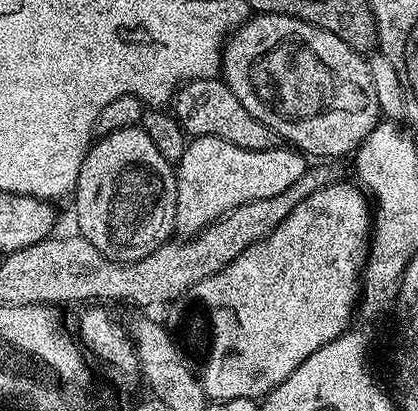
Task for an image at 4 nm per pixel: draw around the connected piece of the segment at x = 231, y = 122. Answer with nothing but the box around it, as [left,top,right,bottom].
[170,77,278,151]

